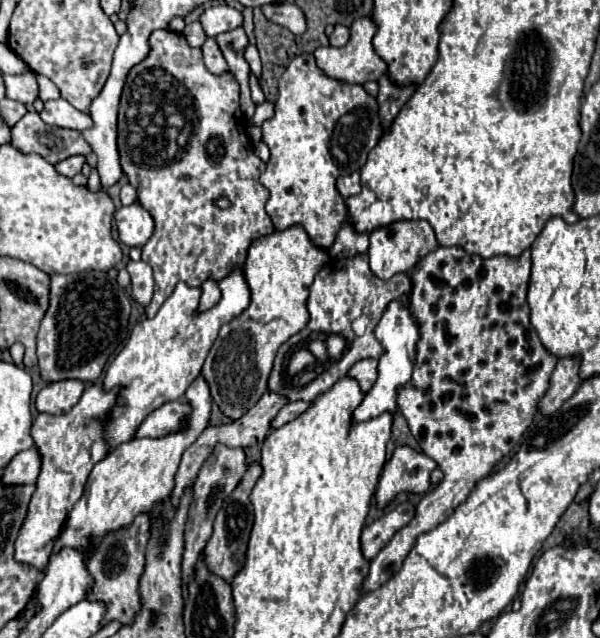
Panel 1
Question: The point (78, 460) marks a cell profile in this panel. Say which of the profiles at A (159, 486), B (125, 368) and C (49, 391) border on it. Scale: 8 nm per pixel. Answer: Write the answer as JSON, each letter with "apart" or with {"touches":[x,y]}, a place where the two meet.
{"A":{"touches":[78,499]},"B":{"touches":[110,410]},"C":{"touches":[65,411]}}

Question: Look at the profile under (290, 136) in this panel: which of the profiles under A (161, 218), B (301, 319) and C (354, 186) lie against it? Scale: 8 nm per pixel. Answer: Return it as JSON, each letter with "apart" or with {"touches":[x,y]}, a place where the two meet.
{"A":{"touches":[267,199]},"B":{"touches":[306,233]},"C":{"touches":[336,182]}}

